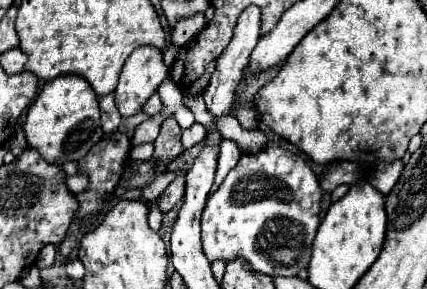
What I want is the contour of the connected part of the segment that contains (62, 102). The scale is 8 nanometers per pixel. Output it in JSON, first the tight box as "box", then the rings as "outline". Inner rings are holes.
{"box":[25,74,103,164],"outline":[[[65,74],[47,82],[41,94],[27,110],[25,138],[31,148],[35,148],[47,162],[65,164],[71,160],[81,160],[93,144],[103,138],[99,122],[99,98],[89,86],[89,82],[79,74]]]}

